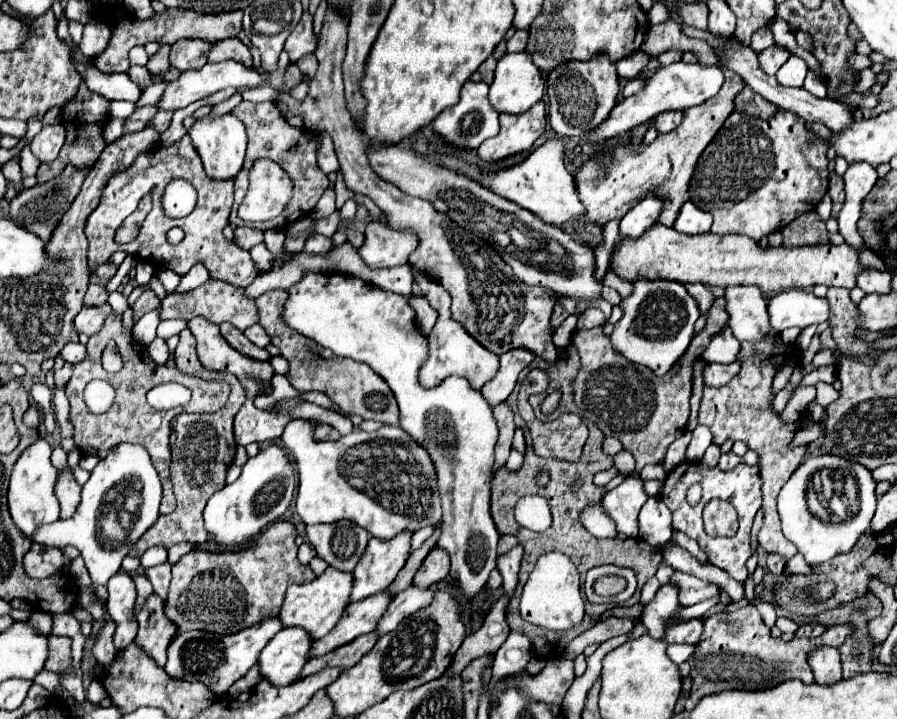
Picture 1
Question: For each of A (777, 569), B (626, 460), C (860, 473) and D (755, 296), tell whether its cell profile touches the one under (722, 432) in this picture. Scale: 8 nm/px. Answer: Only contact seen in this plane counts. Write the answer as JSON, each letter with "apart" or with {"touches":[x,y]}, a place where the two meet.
{"A":{"touches":[777,554]},"B":"apart","C":{"touches":[778,514]},"D":{"touches":[756,340]}}

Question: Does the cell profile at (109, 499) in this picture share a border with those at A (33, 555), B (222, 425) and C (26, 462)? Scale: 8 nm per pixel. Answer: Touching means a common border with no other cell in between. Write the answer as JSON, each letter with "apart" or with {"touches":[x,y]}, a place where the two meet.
{"A":{"touches":[47,545]},"B":{"touches":[142,534]},"C":{"touches":[44,524]}}

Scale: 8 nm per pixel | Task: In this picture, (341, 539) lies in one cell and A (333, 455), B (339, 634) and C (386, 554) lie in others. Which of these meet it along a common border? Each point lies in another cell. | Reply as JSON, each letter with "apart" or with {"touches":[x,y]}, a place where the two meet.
{"A":{"touches":[342,521]},"B":"apart","C":{"touches":[361,555]}}

